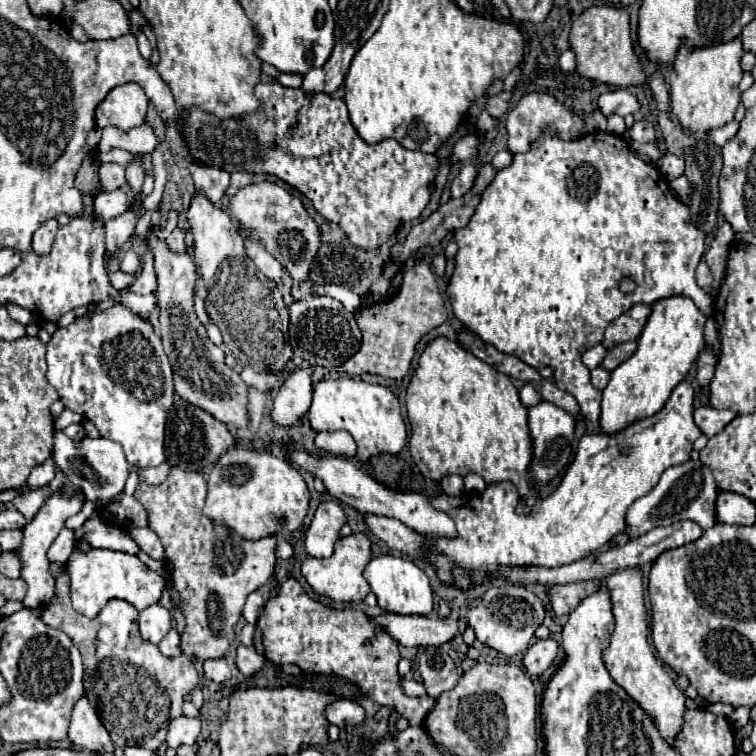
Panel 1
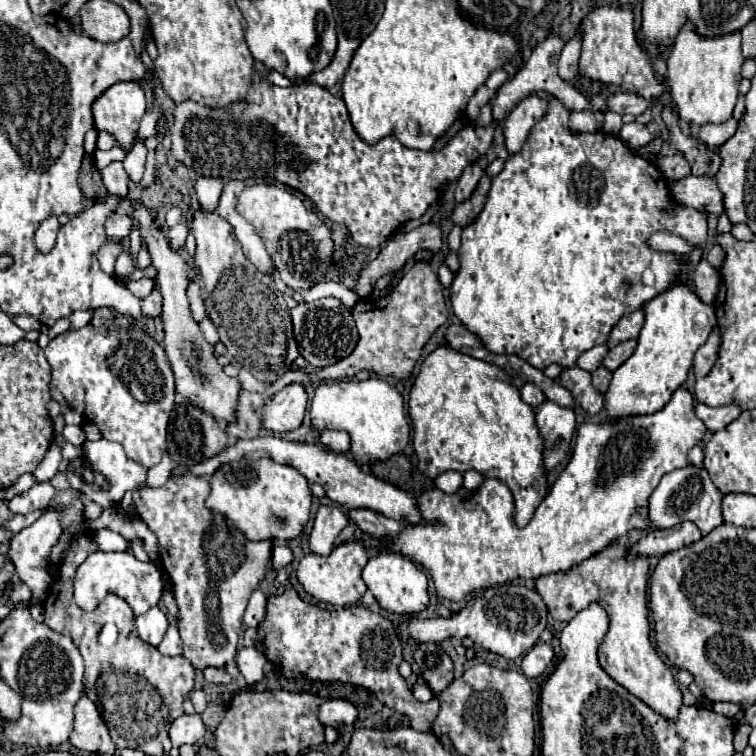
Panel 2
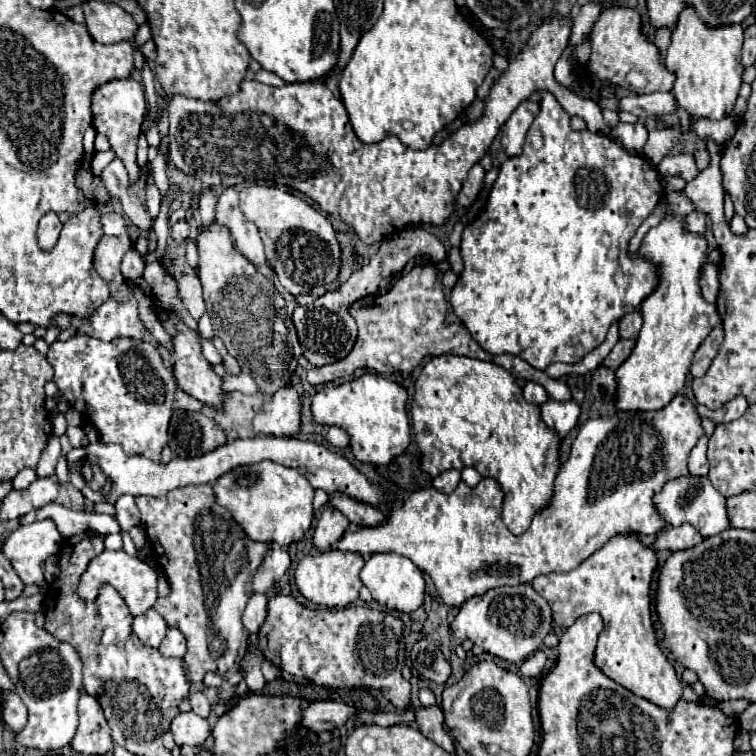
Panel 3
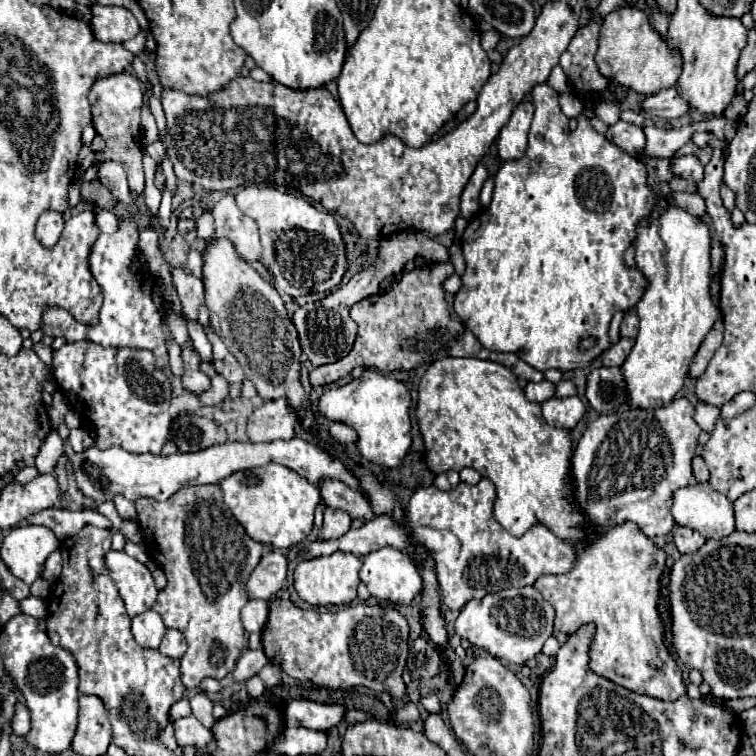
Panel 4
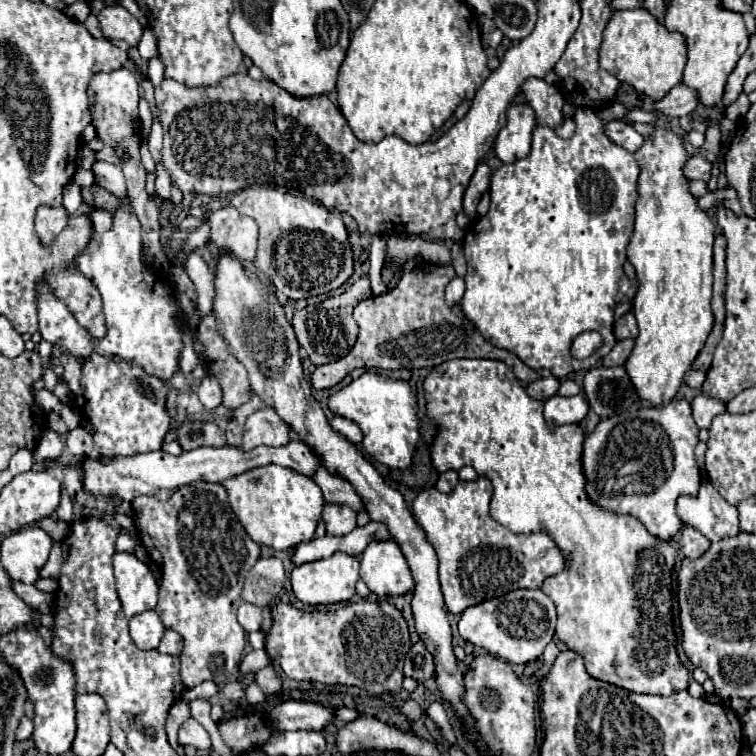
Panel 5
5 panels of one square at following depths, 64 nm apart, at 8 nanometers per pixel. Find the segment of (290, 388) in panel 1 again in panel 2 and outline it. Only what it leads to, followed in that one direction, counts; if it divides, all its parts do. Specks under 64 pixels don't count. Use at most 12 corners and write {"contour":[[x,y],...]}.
{"contour":[[290,384],[264,404],[260,426],[282,434],[300,428],[306,390]]}

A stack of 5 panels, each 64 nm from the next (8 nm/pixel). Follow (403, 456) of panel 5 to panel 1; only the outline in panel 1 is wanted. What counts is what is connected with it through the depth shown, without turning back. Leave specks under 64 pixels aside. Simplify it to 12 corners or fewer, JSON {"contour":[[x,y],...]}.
{"contour":[[354,378],[316,384],[310,426],[346,430],[356,460],[406,444],[400,398]]}

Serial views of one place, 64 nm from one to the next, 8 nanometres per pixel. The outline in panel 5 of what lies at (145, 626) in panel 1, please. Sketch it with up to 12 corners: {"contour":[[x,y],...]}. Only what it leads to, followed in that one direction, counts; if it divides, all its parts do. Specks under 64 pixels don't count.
{"contour":[[154,610],[130,618],[130,638],[140,650],[154,650],[164,624]]}

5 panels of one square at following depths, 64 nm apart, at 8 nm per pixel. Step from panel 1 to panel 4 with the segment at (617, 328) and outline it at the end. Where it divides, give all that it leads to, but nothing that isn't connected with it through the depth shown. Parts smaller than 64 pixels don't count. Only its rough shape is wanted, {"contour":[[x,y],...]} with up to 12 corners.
{"contour":[[628,312],[620,324],[622,338],[636,338],[638,316]]}

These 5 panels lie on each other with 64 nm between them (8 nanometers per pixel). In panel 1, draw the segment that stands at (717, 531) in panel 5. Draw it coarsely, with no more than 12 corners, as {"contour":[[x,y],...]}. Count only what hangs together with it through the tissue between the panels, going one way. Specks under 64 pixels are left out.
{"contour":[[702,462],[672,466],[628,508],[626,534],[716,524],[718,486]]}

